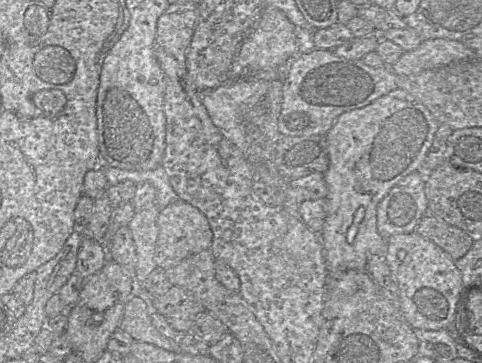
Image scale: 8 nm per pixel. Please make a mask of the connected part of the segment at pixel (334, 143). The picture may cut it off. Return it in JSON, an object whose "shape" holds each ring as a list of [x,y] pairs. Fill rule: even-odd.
{"shape":[[[396,88],[370,104],[340,114],[326,134],[329,166],[323,173],[327,185],[327,212],[319,232],[330,288],[351,294],[361,284],[369,257],[385,257],[387,239],[377,230],[377,205],[389,190],[411,172],[422,170],[426,154],[440,123],[412,94]]]}

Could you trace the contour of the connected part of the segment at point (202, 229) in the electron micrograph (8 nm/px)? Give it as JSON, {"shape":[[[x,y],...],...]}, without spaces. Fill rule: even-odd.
{"shape":[[[177,199],[160,210],[157,224],[159,227],[158,240],[154,260],[158,267],[168,269],[176,266],[185,258],[200,251],[209,250],[213,233],[208,219],[196,207]]]}

